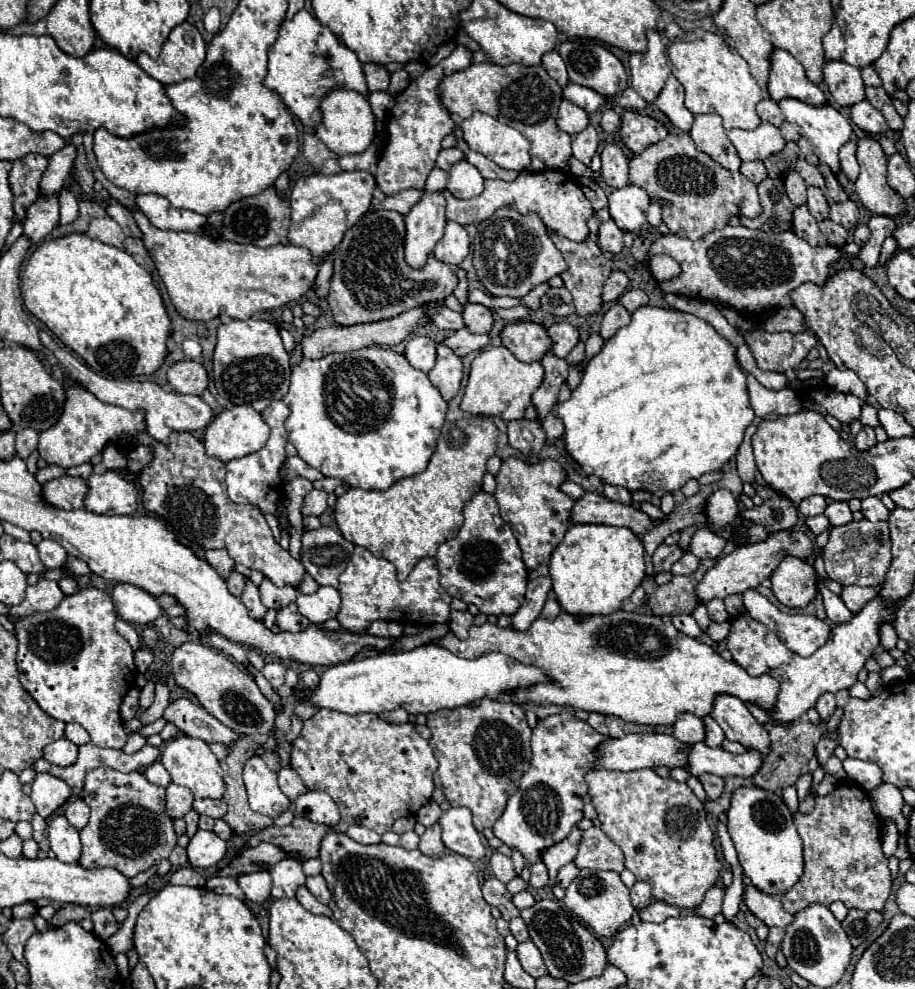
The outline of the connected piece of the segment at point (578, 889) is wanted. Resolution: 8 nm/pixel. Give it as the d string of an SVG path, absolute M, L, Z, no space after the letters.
M581 869L579 875L569 883L563 903L581 917L599 937L613 937L625 923L631 921L635 909L629 901L629 889L621 883L619 873Z

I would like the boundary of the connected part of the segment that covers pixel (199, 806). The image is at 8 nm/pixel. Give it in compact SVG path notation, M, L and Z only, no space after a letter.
M195 799L193 811L199 815L207 815L213 819L219 819L227 811L227 803L223 799Z

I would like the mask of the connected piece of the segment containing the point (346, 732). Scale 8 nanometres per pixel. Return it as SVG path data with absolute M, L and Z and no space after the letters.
M319 709L303 723L301 733L293 741L291 767L303 779L307 789L325 791L333 797L341 811L341 829L349 825L363 825L383 835L393 827L395 819L413 817L431 799L437 759L429 743L415 731L413 723L395 725L379 719L375 713L347 715L331 709Z

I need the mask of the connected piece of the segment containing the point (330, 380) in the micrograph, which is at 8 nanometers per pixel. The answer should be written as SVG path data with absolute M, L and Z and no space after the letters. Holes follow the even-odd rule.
M363 347L349 353L331 353L323 359L301 359L291 371L289 393L283 397L289 407L285 429L289 441L295 445L299 457L311 467L319 469L325 477L335 477L349 487L385 491L401 477L411 477L425 471L435 447L441 427L445 423L447 403L435 387L431 387L427 373L413 369L407 359L393 349ZM363 379L365 387L373 393L375 401L365 403L351 391L351 383Z

